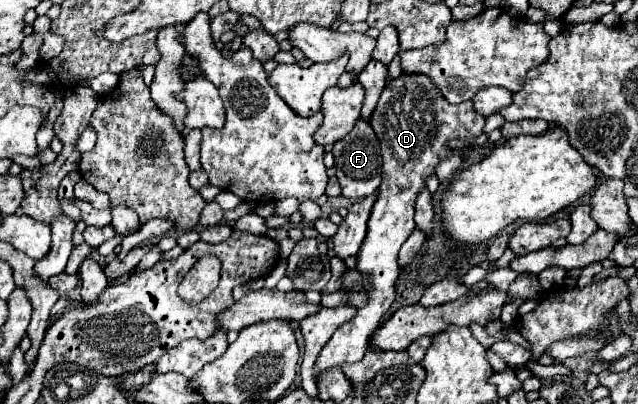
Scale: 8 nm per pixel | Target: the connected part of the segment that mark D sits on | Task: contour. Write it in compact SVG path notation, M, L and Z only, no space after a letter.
M402 72L398 78L388 80L384 92L380 94L378 106L374 108L374 116L370 116L370 126L376 132L378 140L380 140L380 148L382 148L382 184L378 186L376 194L376 202L372 206L372 214L368 220L368 234L366 240L360 246L358 252L358 270L366 272L372 276L372 288L350 288L350 290L364 290L370 296L368 306L358 308L358 314L348 320L346 324L342 324L334 336L328 340L328 344L322 348L318 360L316 360L316 380L320 378L322 372L328 372L330 368L340 368L342 364L354 364L358 360L364 358L366 350L368 350L368 340L372 336L372 332L380 326L380 318L388 312L390 304L394 302L396 296L396 280L400 276L400 266L398 266L398 250L402 246L402 242L414 232L414 200L418 198L418 192L422 188L426 188L426 178L434 174L434 168L446 160L452 154L458 154L462 160L468 158L470 154L470 146L466 148L452 148L448 146L450 140L474 140L482 134L484 128L484 118L478 116L478 112L474 112L474 104L472 100L462 102L462 104L450 104L448 100L444 100L442 92L438 92L438 86L426 76L426 74L408 74Z

